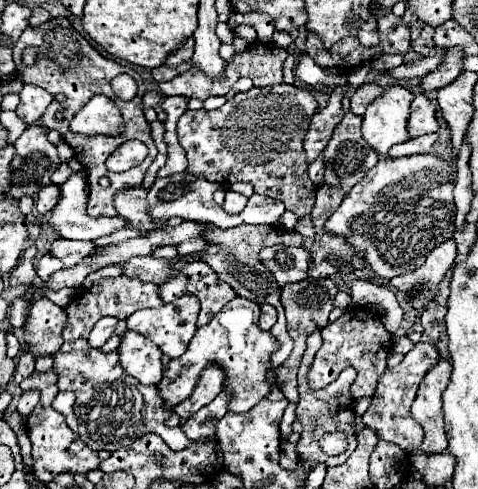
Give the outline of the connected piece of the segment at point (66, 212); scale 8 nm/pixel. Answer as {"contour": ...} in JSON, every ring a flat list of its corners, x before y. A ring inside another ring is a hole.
{"contour":[[76,170,62,186,62,198,50,216,50,224,58,232,58,236,68,240,96,240,100,236,108,236,116,230,130,226,130,222,122,216,116,218,90,218,84,212,84,190,86,180]]}

